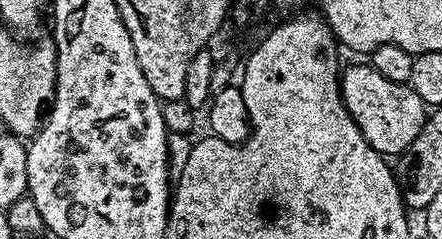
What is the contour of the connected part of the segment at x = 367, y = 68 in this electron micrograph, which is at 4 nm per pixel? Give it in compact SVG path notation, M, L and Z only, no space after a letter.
M371 63L352 64L340 73L340 93L350 118L362 130L366 142L385 158L399 157L418 138L426 119L426 106L408 84L390 82L382 78Z

